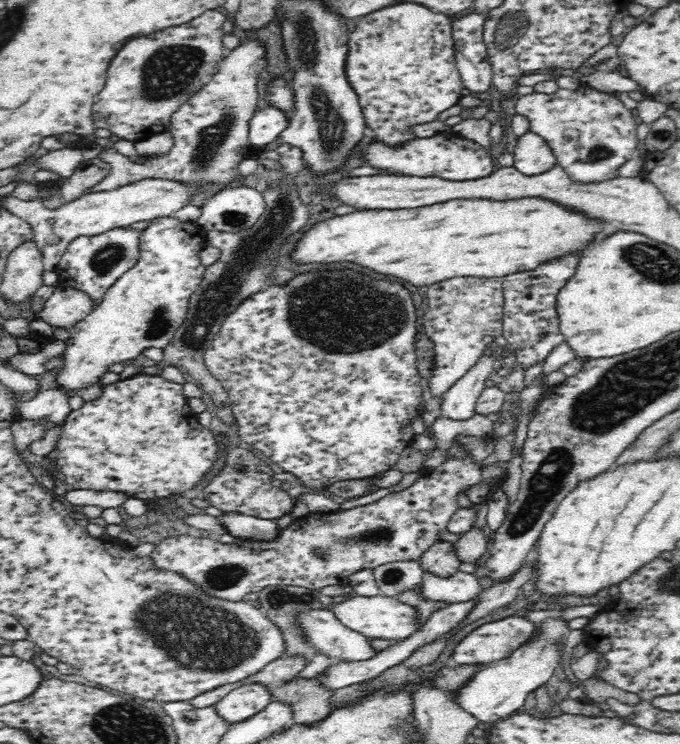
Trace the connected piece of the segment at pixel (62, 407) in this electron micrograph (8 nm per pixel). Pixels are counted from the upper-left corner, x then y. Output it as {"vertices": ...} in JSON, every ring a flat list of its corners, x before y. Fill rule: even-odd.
{"vertices":[[58,386,36,395,28,400,18,400,19,414,22,420,38,421,46,419,55,425,62,425,69,415,67,391]]}

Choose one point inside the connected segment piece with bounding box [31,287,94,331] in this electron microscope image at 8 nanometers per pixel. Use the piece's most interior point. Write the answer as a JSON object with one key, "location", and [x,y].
{"location":[66,307]}

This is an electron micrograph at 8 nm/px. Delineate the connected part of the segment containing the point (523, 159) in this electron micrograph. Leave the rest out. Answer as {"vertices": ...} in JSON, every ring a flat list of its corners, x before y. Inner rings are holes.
{"vertices":[[530,131,517,140,513,159,513,167,523,176,538,176,557,162,542,138]]}

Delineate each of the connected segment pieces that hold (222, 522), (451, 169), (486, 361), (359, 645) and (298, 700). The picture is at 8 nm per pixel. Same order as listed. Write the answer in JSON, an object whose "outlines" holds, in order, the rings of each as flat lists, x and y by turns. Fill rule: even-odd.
{"outlines":[[[223,511,217,523,226,533,244,540,270,540,277,537,279,528,276,520,268,520,241,512]],[[446,130,430,138,416,138,396,148,387,148,383,142,372,140,366,148,362,148,364,160,377,169,415,177,438,177,447,181,471,181,488,176,492,172,494,156,490,151,480,147,472,140,467,140]],[[482,356,478,364,470,368,442,398,442,416,450,420,466,422,475,414,475,404,478,395,484,390,486,380,492,372,494,357]],[[310,610,298,614,308,639,333,661,362,662,378,656,370,638,344,626,332,610]],[[319,675,314,678,295,678,282,687,270,688,272,700,278,699,292,704,293,723,314,726,331,714,328,697,330,691,319,684]]]}

